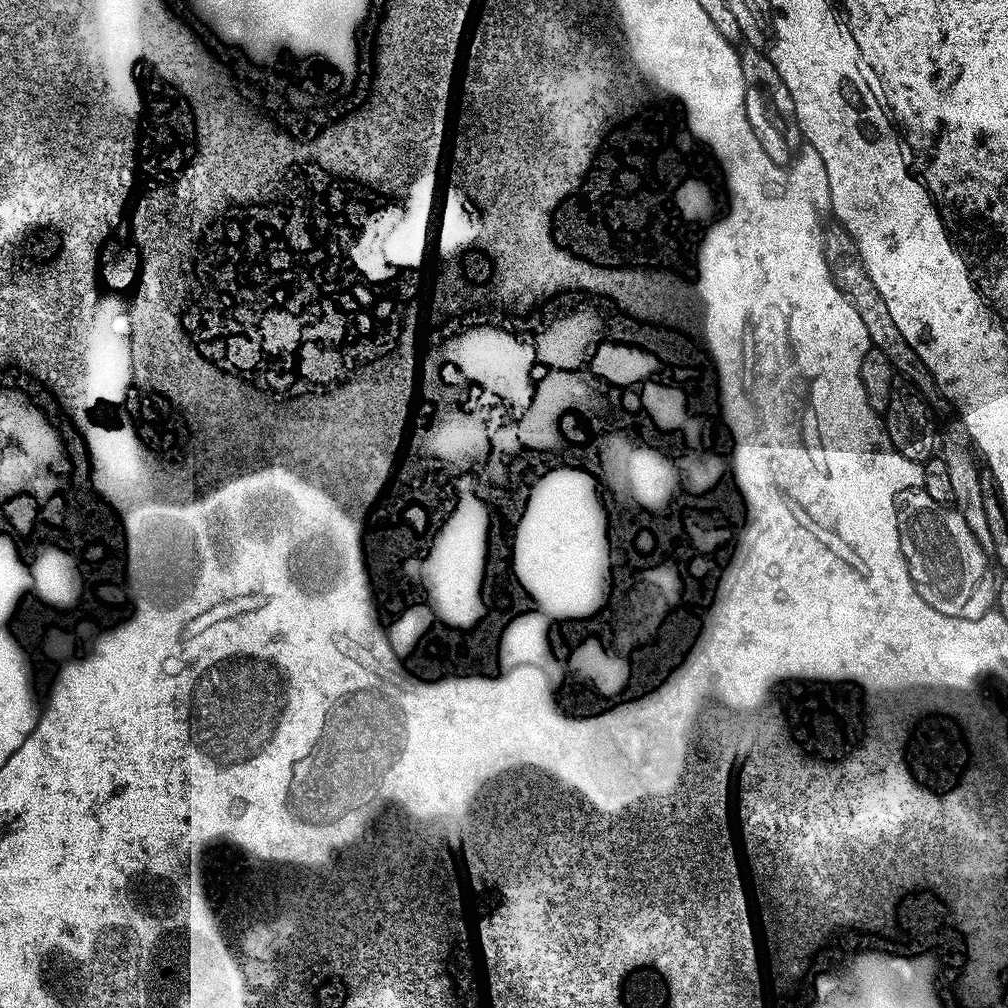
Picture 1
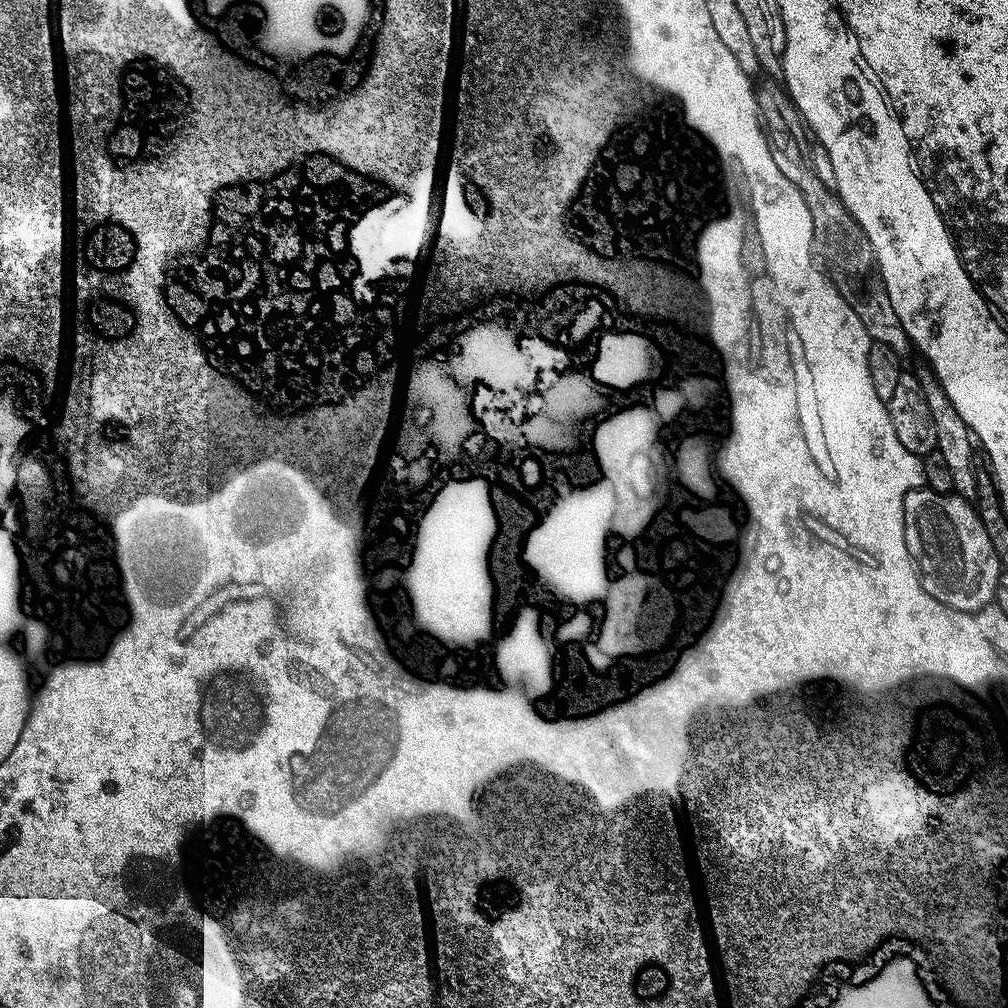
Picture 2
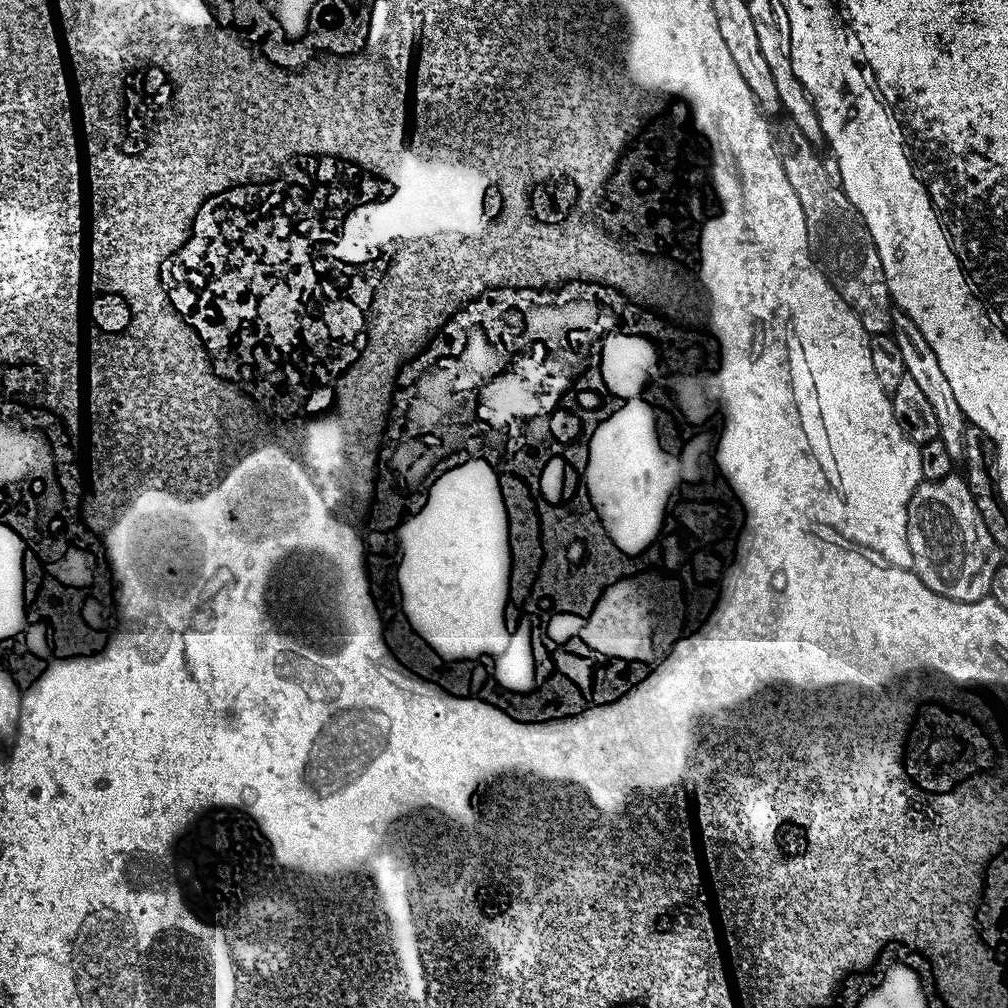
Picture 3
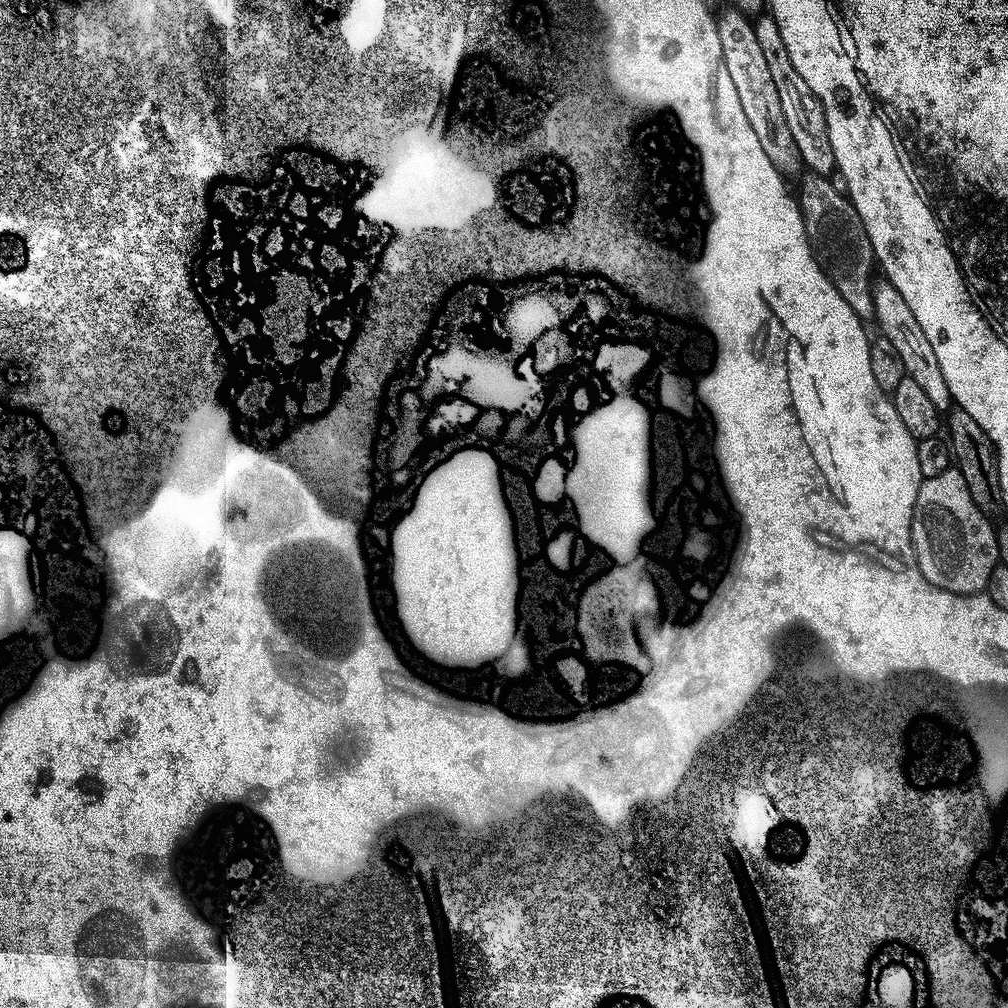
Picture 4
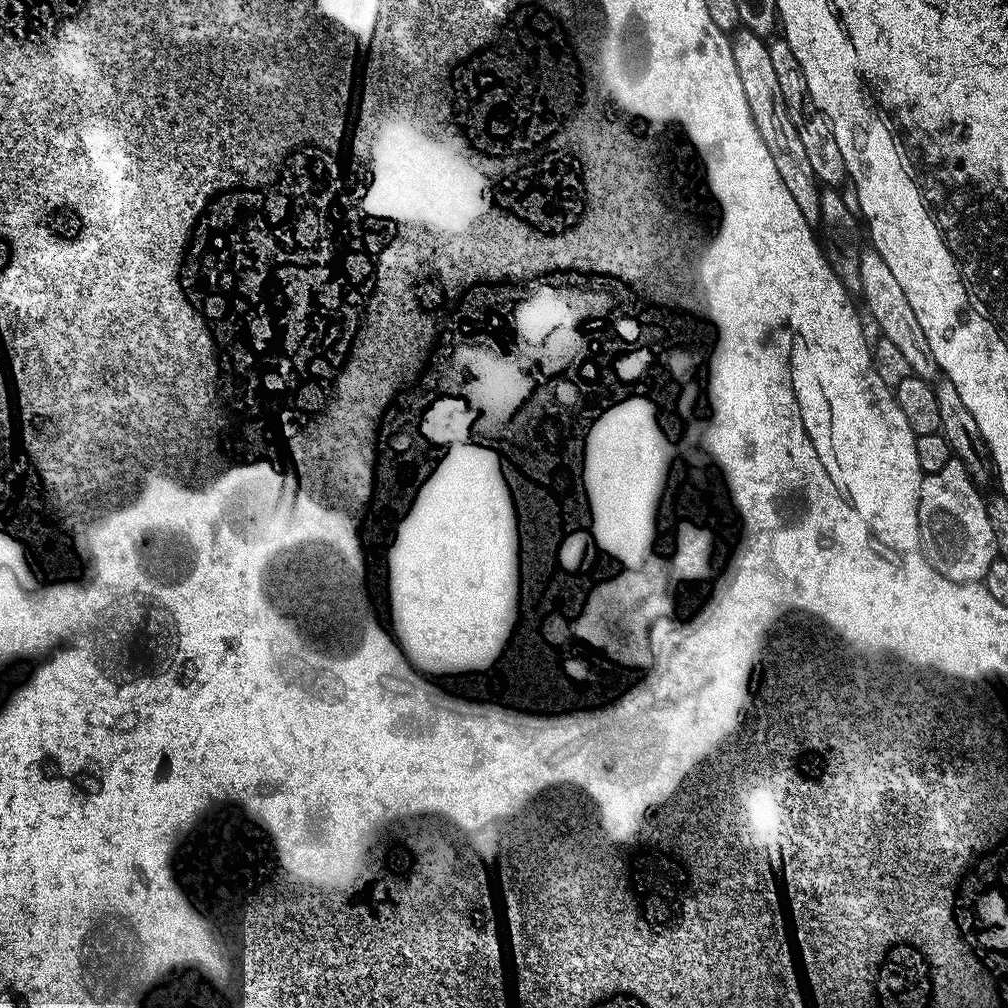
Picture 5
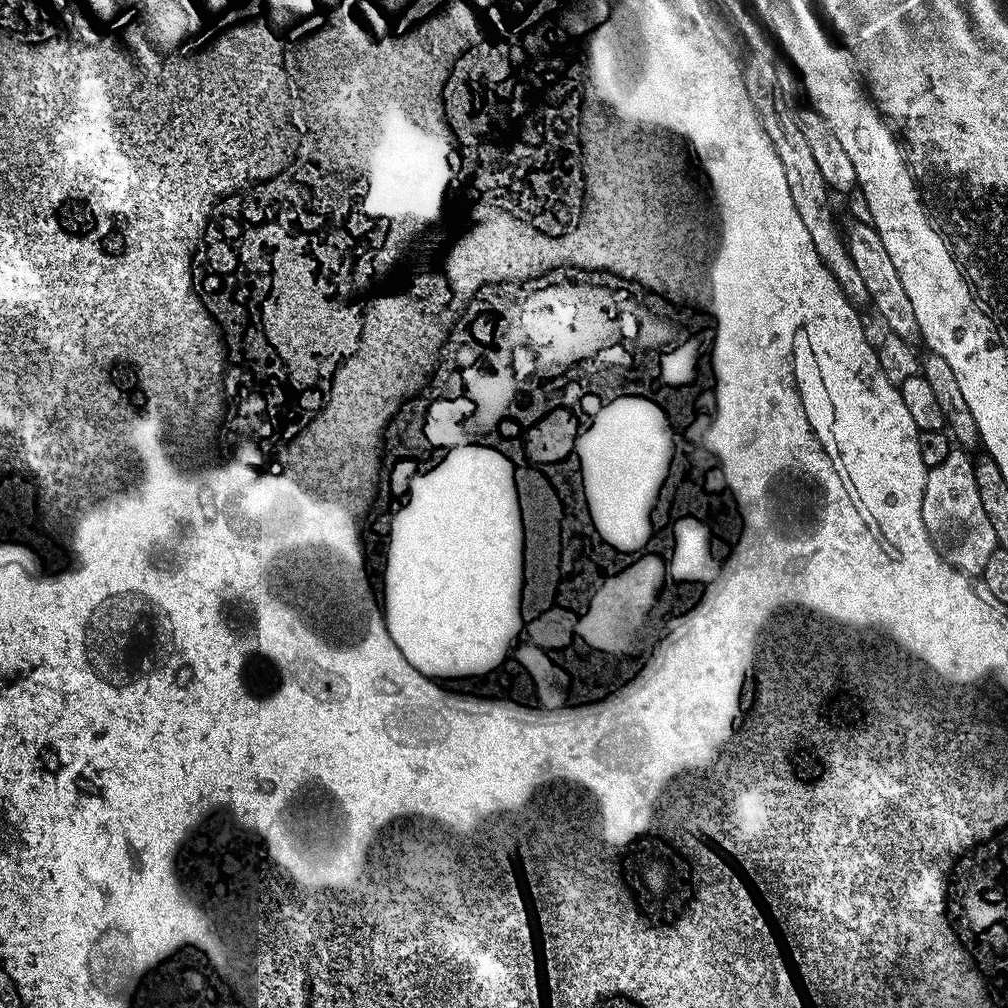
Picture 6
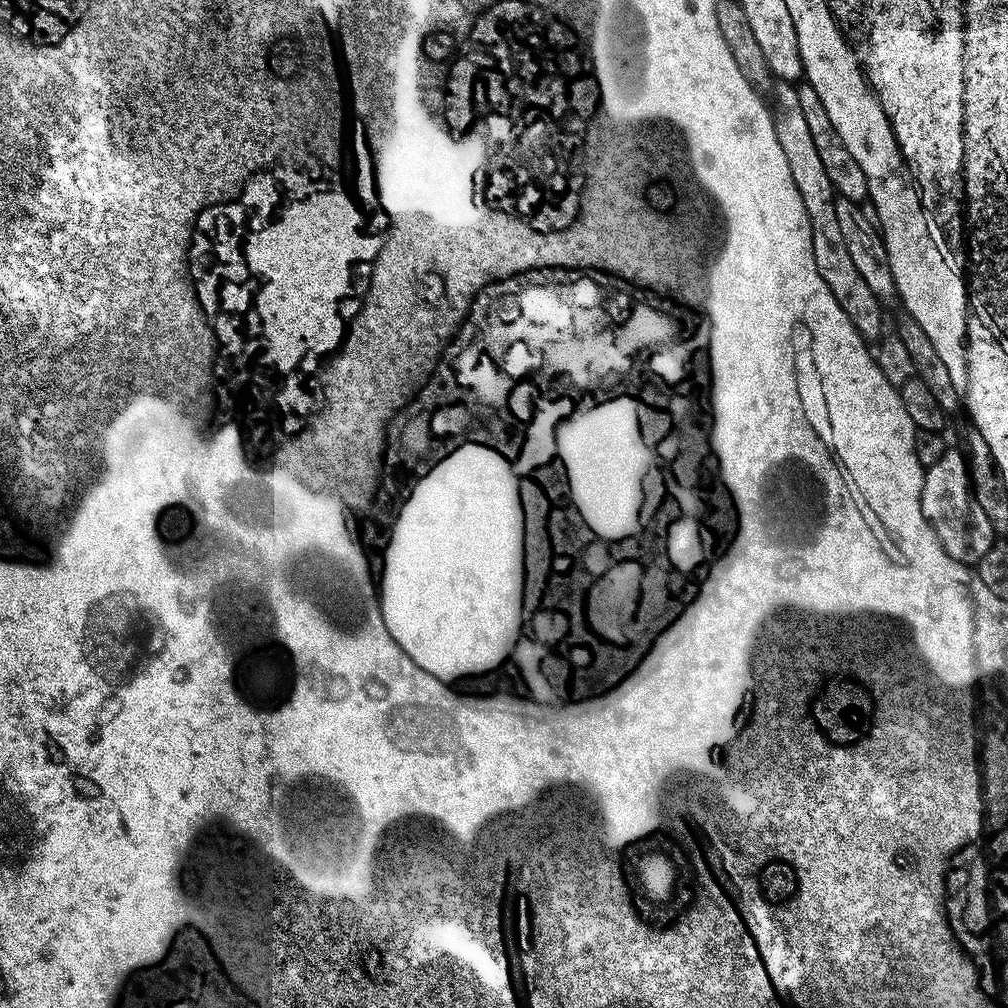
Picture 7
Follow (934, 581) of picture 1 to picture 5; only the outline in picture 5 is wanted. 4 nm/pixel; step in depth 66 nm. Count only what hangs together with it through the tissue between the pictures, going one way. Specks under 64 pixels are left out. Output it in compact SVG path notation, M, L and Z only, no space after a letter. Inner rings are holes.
M953 458L942 466L942 470L930 472L920 483L920 497L918 498L918 526L920 527L920 546L924 550L928 561L938 572L950 578L950 582L959 584L974 584L983 581L986 570L990 570L990 562L998 558L994 526L990 526L990 514L985 497L980 497L981 489L970 478L963 462Z

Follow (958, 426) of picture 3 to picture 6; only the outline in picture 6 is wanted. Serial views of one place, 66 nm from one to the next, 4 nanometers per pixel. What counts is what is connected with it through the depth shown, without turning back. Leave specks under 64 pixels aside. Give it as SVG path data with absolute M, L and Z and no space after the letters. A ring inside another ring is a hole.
M867 219L852 220L843 225L842 235L848 246L848 256L854 262L854 270L858 278L864 283L867 299L872 299L878 315L884 319L889 333L901 336L903 340L911 341L920 331L918 318L914 318L914 306L910 306L910 298L906 298L906 288L898 278L898 270L894 270L894 262L890 262L890 254L880 241L880 235Z

